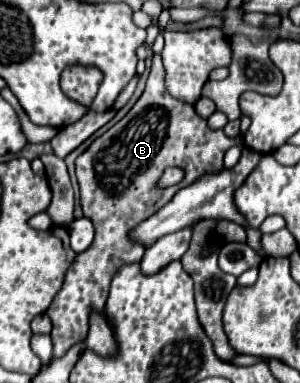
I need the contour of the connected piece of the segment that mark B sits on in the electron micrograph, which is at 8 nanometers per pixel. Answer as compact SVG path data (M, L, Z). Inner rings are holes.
M160 56L152 58L152 70L146 82L146 90L144 94L138 98L138 102L132 106L132 110L120 120L116 122L108 132L104 132L100 138L96 138L90 148L78 156L76 160L76 178L80 184L80 204L84 210L84 216L92 220L94 228L96 228L96 236L94 242L88 250L76 254L74 262L70 264L66 276L64 276L64 284L60 288L60 292L56 294L56 298L52 300L50 308L48 308L48 316L52 318L52 342L54 342L54 356L62 356L72 344L84 340L88 336L88 314L90 308L100 310L104 314L104 304L106 304L106 296L108 296L108 288L110 282L116 274L116 270L120 270L124 264L134 264L142 260L144 248L140 248L140 244L128 244L128 232L132 230L132 226L140 224L140 220L146 220L148 216L152 216L154 212L158 212L166 202L170 202L174 198L174 194L180 188L186 188L190 184L194 184L198 178L206 176L206 174L218 174L224 164L224 152L234 146L240 140L228 138L224 134L224 130L210 130L206 120L202 116L196 114L194 104L186 104L174 96L168 94L166 86L164 86L164 66ZM168 166L180 166L184 168L186 176L180 182L180 186L172 186L172 188L156 188L158 178L162 176L164 168Z

